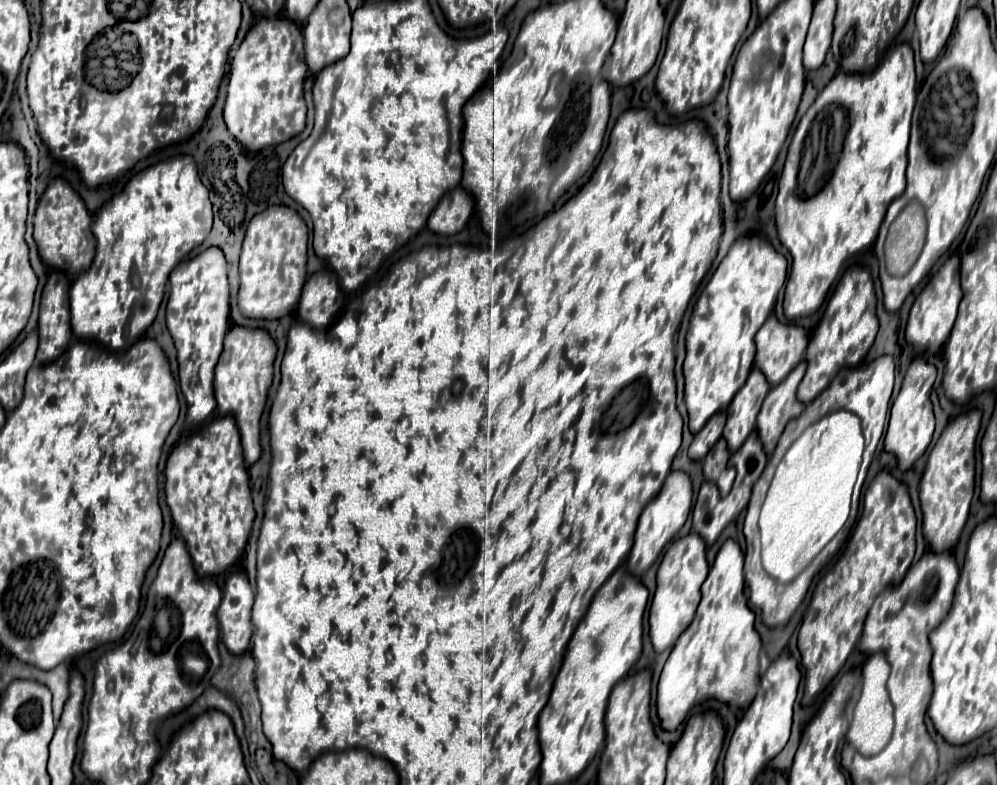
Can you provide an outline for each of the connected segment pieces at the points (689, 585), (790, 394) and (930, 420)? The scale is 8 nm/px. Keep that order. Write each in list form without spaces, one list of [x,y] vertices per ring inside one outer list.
[[[687,534],[683,538],[677,538],[671,542],[671,546],[665,550],[659,570],[657,570],[657,590],[651,602],[649,610],[649,626],[651,626],[651,644],[657,654],[661,654],[665,648],[671,648],[679,634],[689,626],[693,620],[695,608],[701,600],[701,584],[707,578],[709,564],[705,558],[705,542],[699,538],[699,534]]]
[[[799,362],[799,366],[795,366],[795,370],[791,370],[791,374],[783,382],[779,382],[779,386],[775,386],[775,390],[769,390],[769,394],[763,400],[761,412],[757,416],[757,434],[763,442],[767,456],[773,454],[773,448],[785,424],[791,418],[797,418],[803,410],[803,404],[797,400],[795,390],[805,374],[805,368],[807,362]]]
[[[917,356],[903,378],[899,396],[895,398],[893,406],[891,406],[891,418],[889,418],[889,428],[887,428],[887,436],[885,436],[885,450],[893,452],[899,458],[899,468],[901,470],[909,470],[913,466],[913,462],[927,450],[933,430],[935,430],[935,418],[933,418],[933,408],[931,408],[931,386],[933,386],[937,377],[937,368],[933,364],[929,364],[927,360],[923,360],[921,356]]]

